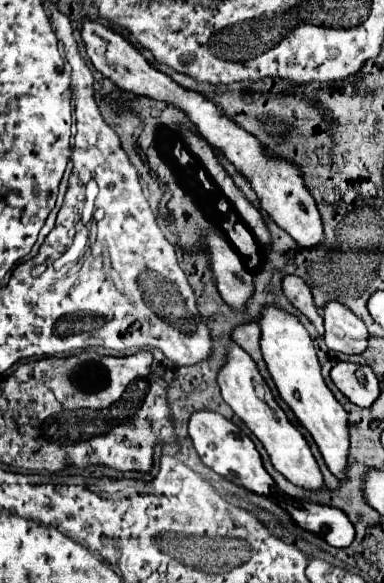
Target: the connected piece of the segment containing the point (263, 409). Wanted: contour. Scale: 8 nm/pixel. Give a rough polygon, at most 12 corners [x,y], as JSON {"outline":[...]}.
{"outline":[[229,340],[223,400],[301,488],[323,476],[257,364]]}

